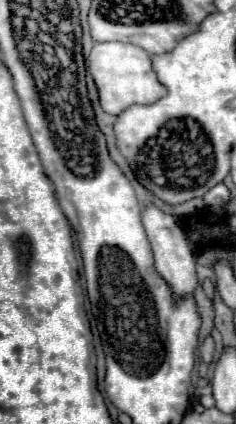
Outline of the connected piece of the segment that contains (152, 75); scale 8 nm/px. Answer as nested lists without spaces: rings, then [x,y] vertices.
[[[96,43],[90,53],[88,69],[100,91],[100,105],[110,115],[120,115],[132,105],[150,105],[166,95],[166,87],[158,81],[150,53],[132,43]]]

